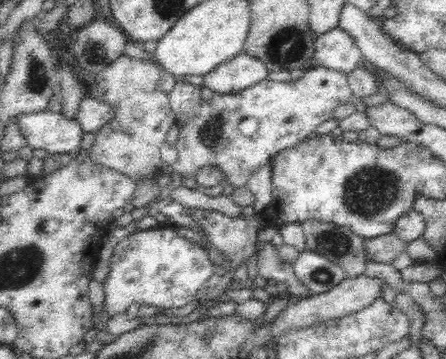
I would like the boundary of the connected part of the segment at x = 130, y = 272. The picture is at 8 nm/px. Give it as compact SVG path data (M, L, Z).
M163 223L154 229L134 231L116 245L112 253L112 261L110 261L110 273L103 285L105 294L102 302L103 313L109 317L132 313L138 305L176 309L176 307L182 307L194 301L195 295L200 291L202 284L213 274L216 265L210 260L209 252L204 246L179 236L175 229L176 226L172 226L171 223Z

